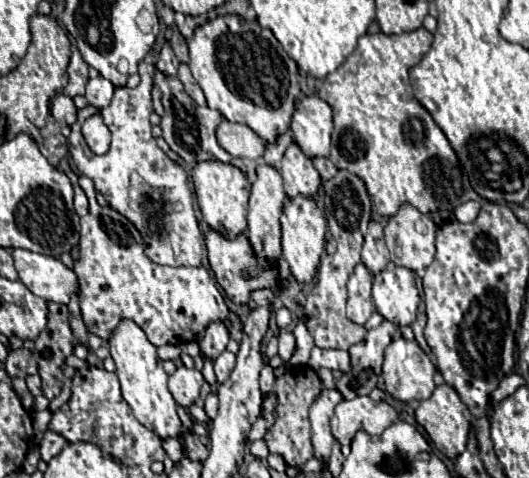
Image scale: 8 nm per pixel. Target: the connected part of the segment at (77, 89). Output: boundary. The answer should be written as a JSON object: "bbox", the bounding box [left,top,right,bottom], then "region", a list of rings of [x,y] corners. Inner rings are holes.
{"bbox":[64,47,88,99],"region":[[[72,47],[72,59],[68,65],[68,75],[70,75],[70,83],[64,89],[64,95],[74,99],[76,95],[84,95],[84,87],[88,83],[88,65],[84,63],[84,59],[80,57],[80,51],[76,47]]]}

